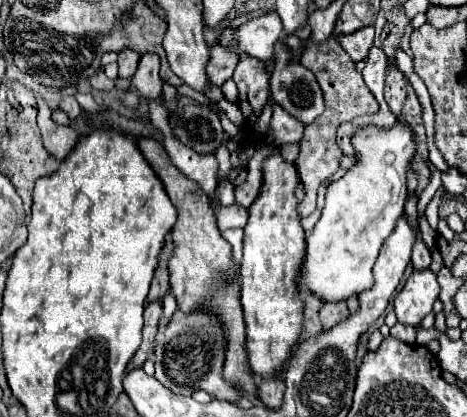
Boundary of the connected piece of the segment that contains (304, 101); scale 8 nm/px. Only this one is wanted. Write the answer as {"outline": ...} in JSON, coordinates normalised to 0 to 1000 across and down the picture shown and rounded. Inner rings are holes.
{"outline":[[[602,101],[589,106],[589,168],[585,168],[585,182],[580,182],[580,221],[585,221],[585,235],[589,245],[615,264],[627,283],[636,283],[640,293],[649,297],[662,297],[670,293],[679,278],[687,278],[696,249],[692,249],[692,225],[687,225],[687,211],[670,182],[666,168],[649,163],[645,153],[636,149],[619,149],[623,144],[623,129],[619,129],[619,115]]]}

